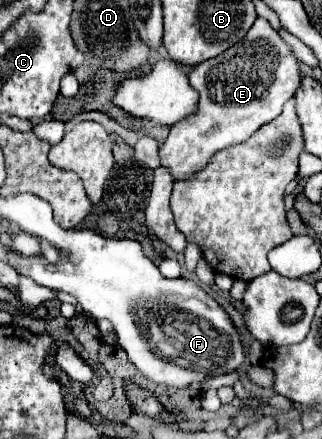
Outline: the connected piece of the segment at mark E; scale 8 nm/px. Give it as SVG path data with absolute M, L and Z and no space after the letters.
M256 18L248 34L208 62L194 66L188 74L190 86L200 94L196 110L176 122L160 148L162 166L170 168L176 180L204 168L210 156L226 146L248 140L262 124L280 114L280 108L300 82L298 60L290 48L278 38L276 30L264 18Z

